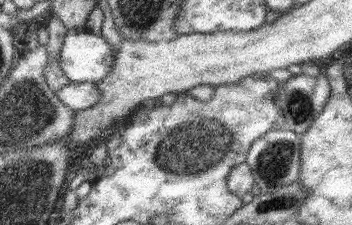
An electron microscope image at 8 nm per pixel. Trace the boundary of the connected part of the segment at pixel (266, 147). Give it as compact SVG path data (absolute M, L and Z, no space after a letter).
M286 127L269 130L262 138L253 142L246 163L252 168L255 182L261 192L272 193L297 181L300 153L300 135Z

